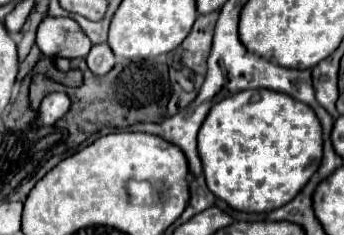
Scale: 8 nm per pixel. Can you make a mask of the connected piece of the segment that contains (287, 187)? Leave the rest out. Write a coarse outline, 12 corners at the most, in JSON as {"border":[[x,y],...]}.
{"border":[[275,90],[217,102],[197,140],[209,190],[285,206],[323,160],[313,108]]}

